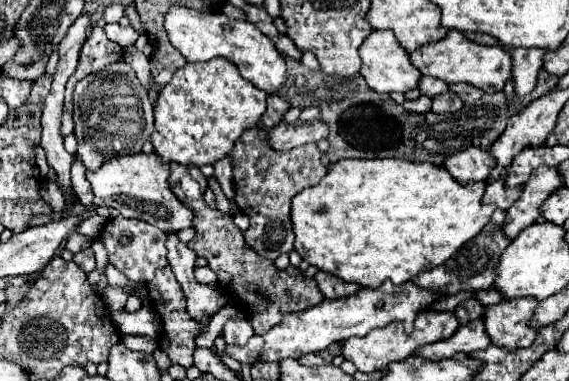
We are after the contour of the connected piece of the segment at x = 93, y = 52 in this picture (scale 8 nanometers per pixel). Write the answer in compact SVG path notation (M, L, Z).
M94 27L86 39L86 43L82 45L80 51L80 61L78 67L74 71L74 75L68 79L66 83L66 99L64 99L64 113L62 113L62 135L70 135L74 131L74 121L72 121L72 93L74 93L74 85L84 79L90 73L100 71L102 67L108 67L112 63L118 63L124 57L124 49L110 41L104 33L104 29Z

